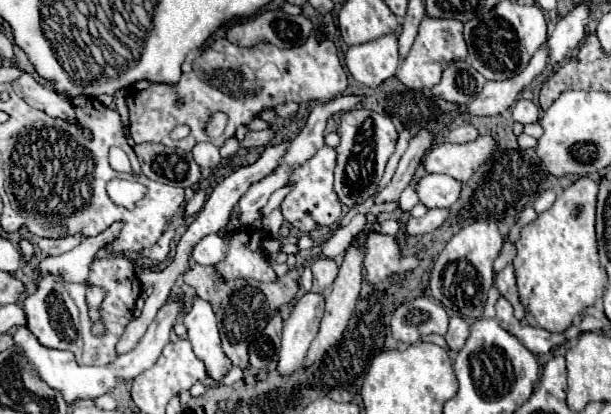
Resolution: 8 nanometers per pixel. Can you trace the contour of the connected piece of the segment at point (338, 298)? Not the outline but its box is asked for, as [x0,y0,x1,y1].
[303,223,379,367]

